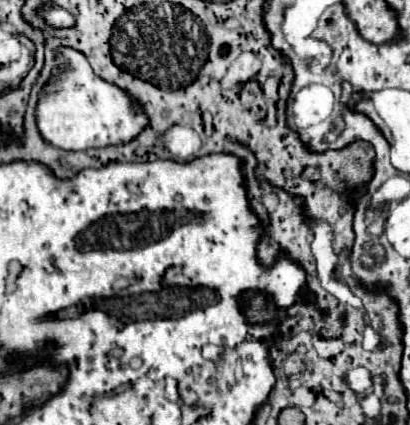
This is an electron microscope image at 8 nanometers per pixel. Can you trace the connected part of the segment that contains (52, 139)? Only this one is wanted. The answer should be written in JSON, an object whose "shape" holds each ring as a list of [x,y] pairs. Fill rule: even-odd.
{"shape":[[[59,47],[57,55],[61,57],[61,65],[53,71],[51,81],[43,85],[35,109],[39,133],[49,145],[65,151],[83,151],[89,147],[121,145],[139,135],[147,125],[147,117],[137,105],[133,105],[123,89],[97,77],[81,51]]]}

